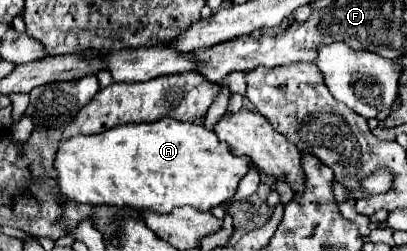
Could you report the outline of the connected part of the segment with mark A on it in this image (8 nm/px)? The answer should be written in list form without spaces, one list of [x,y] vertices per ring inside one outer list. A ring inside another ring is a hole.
[[[161,118],[151,124],[123,124],[105,130],[97,136],[77,134],[61,142],[55,170],[61,192],[81,204],[111,204],[127,206],[137,210],[153,210],[167,214],[179,206],[191,206],[195,210],[211,210],[225,204],[237,192],[241,178],[249,172],[251,160],[245,156],[235,156],[227,142],[221,142],[215,132],[207,130],[197,122],[177,122],[173,118]]]

